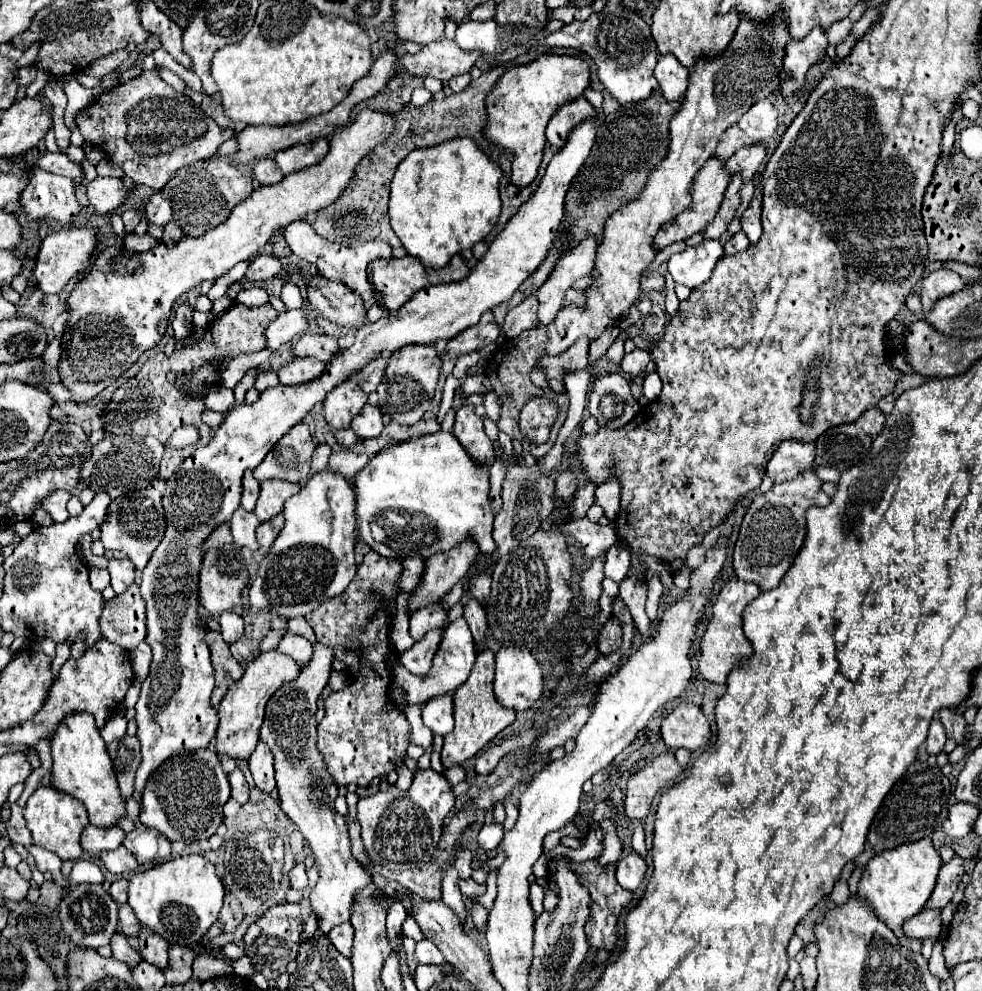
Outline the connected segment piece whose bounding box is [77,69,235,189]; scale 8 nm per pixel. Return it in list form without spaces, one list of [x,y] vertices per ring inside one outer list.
[[[159,69],[143,71],[133,79],[121,81],[111,91],[105,91],[91,107],[79,111],[77,127],[85,141],[101,149],[105,157],[119,165],[129,179],[133,179],[137,185],[147,185],[153,189],[163,189],[181,167],[213,157],[217,147],[235,135],[233,129],[221,129],[187,95],[179,95],[173,87],[169,87],[161,79]]]

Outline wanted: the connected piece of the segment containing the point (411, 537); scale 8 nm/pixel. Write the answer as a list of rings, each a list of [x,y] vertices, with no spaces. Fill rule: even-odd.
[[[437,431],[417,439],[403,441],[379,451],[361,471],[353,475],[353,491],[357,495],[357,531],[359,537],[377,553],[385,557],[407,559],[413,555],[431,557],[439,551],[449,551],[465,535],[475,537],[481,553],[495,553],[497,545],[491,537],[493,511],[489,499],[489,471],[479,467],[461,447],[453,433]]]

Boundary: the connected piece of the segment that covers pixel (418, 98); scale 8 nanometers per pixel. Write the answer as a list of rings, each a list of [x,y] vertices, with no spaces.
[[[419,87],[419,89],[415,89],[413,91],[413,97],[411,97],[411,103],[415,105],[415,107],[423,107],[425,103],[429,103],[433,99],[433,93],[429,91],[429,89],[425,89],[425,87]]]

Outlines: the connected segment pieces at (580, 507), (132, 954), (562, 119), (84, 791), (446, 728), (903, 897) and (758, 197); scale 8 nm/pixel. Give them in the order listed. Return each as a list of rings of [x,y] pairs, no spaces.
[[[587,483],[585,487],[581,487],[581,489],[577,489],[575,491],[575,495],[573,495],[573,501],[571,501],[571,509],[569,509],[569,513],[573,515],[573,519],[579,519],[579,517],[585,517],[585,513],[587,513],[587,509],[593,505],[593,501],[595,501],[595,485],[593,483]]]
[[[115,933],[111,937],[111,949],[113,949],[113,957],[127,963],[129,967],[135,967],[135,963],[141,961],[139,953],[129,945],[129,941],[127,941],[127,937],[123,933]]]
[[[579,97],[579,99],[573,99],[571,103],[561,105],[547,125],[547,141],[553,147],[559,147],[563,143],[563,139],[567,137],[567,131],[575,123],[589,119],[591,115],[595,115],[595,109],[585,97]]]
[[[91,713],[67,715],[57,725],[51,737],[51,755],[53,755],[51,787],[79,799],[89,813],[89,823],[99,827],[111,827],[117,823],[119,817],[125,817],[125,805],[119,795],[113,763],[105,749],[107,747],[99,735],[99,729]]]
[[[439,695],[423,707],[423,723],[437,735],[453,731],[453,695]]]
[[[919,839],[919,841],[913,841],[913,843],[903,843],[903,845],[897,845],[893,849],[877,853],[867,863],[865,873],[859,881],[859,891],[857,893],[861,897],[867,897],[867,901],[873,905],[875,913],[879,915],[879,919],[883,919],[893,929],[899,943],[903,947],[915,951],[915,953],[921,951],[923,939],[909,939],[907,935],[903,935],[901,925],[903,925],[903,921],[911,919],[913,915],[917,915],[925,907],[927,899],[933,893],[935,879],[937,879],[937,873],[939,873],[941,865],[943,865],[943,861],[941,861],[939,853],[933,849],[931,841],[929,839]]]
[[[757,187],[755,195],[753,195],[753,199],[749,203],[749,207],[741,215],[743,231],[747,233],[747,237],[749,237],[751,243],[757,243],[759,237],[761,237],[761,233],[763,233],[763,227],[761,227],[761,203],[763,203],[763,193],[761,193],[761,187]]]

